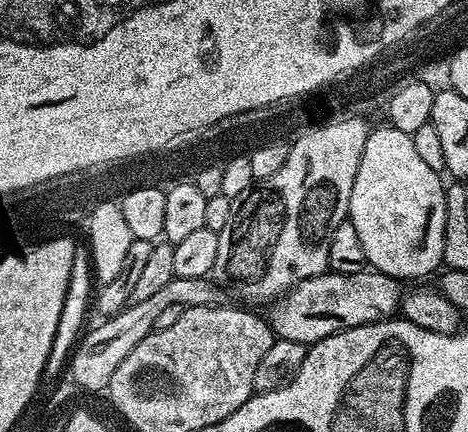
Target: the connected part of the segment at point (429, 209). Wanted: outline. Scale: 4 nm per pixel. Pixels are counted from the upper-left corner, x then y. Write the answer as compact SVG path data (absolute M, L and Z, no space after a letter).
M392 127L384 128L374 128L363 148L354 187L351 188L347 220L359 234L366 262L376 272L408 283L412 277L436 274L442 268L446 186L441 183L442 174L431 171L431 167L427 167L426 161L417 154L410 134Z

